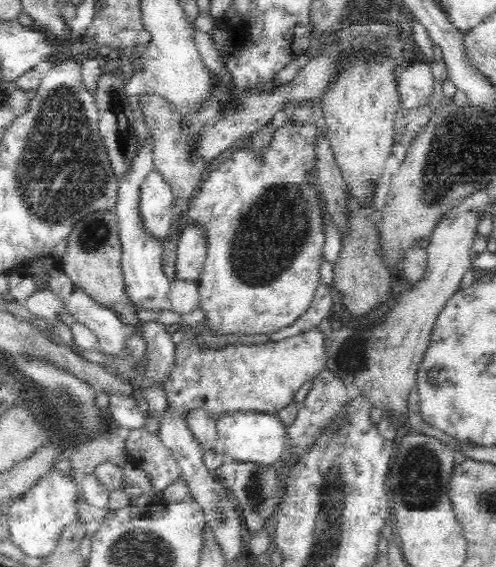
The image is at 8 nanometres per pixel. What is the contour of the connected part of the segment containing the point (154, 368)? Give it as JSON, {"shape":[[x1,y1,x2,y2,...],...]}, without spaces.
{"shape":[[148,321,140,327,140,335,146,339,148,345,148,365,146,365,146,379,140,383,140,389,150,389,152,385,160,385,166,391,166,379,176,361,176,345,172,343,172,335,168,333,166,325,158,321]]}

